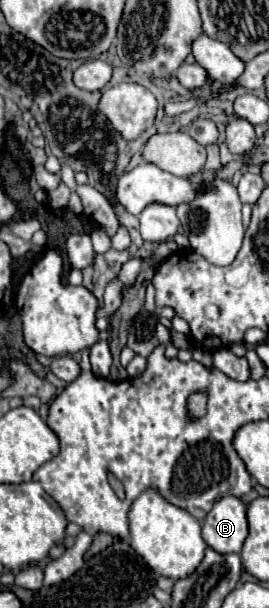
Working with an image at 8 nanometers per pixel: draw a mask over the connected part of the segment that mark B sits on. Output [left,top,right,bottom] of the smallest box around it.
[202,496,248,554]

